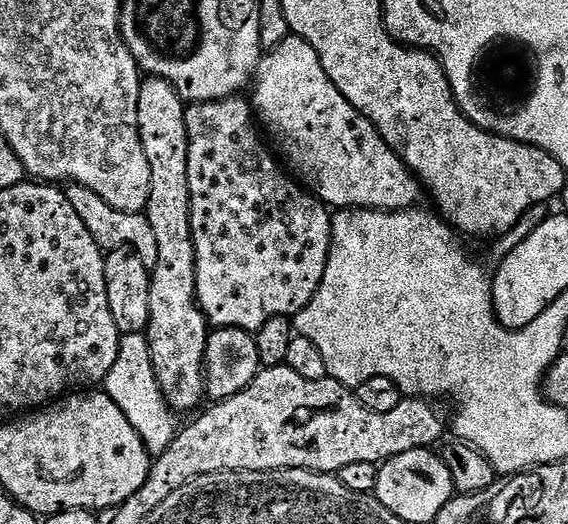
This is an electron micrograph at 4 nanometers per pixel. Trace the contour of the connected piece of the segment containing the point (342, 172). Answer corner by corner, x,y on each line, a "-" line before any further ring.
289,34
288,38
271,48
261,58
251,91
250,103
254,108
255,118
262,127
264,122
263,130
266,135
268,130
267,138
276,142
275,150
278,155
280,150
281,155
279,158
286,164
287,170
293,176
299,177
303,186
314,193
321,203
332,209
377,211
407,211
417,206
416,198
422,195
422,188
416,176
385,145
383,137
376,132
376,126
365,115
358,114
350,101
346,101
346,97
338,93
330,77
326,77
320,58
305,39

